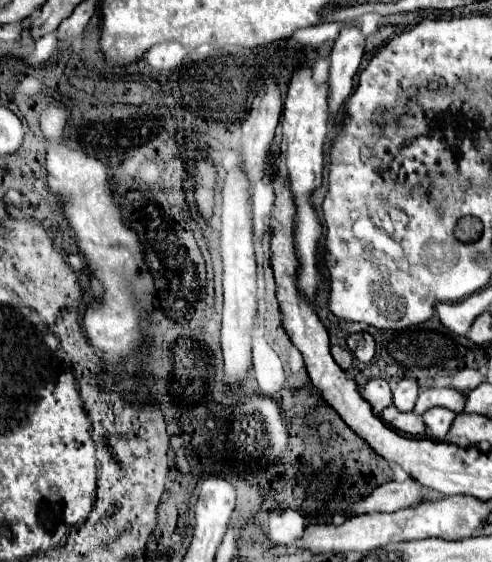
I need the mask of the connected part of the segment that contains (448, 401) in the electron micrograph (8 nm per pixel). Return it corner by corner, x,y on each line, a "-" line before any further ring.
450,387
428,389
428,391
420,393
420,397
416,401
416,407
414,407
414,413
422,415
432,407
446,407
454,413
460,413
462,411
462,399
466,399
466,397
460,391
454,391

